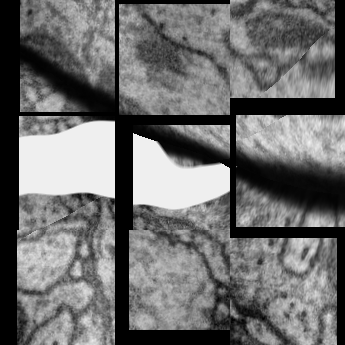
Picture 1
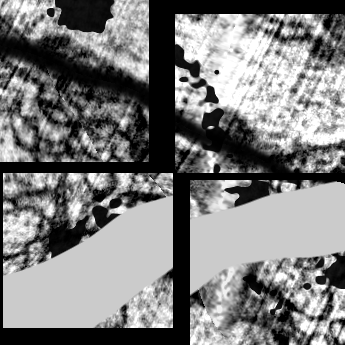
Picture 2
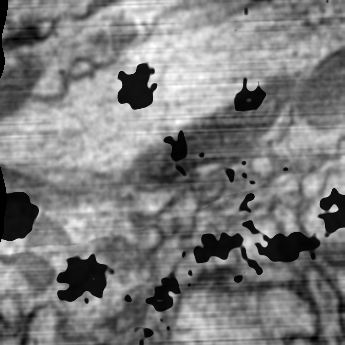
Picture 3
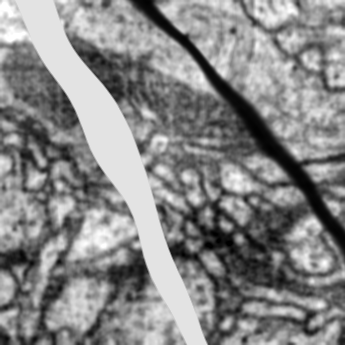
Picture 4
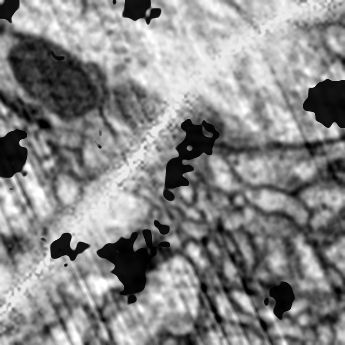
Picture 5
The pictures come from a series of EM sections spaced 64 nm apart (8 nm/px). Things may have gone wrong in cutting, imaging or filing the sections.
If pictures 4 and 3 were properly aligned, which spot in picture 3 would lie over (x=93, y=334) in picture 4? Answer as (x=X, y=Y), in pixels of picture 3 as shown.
(x=267, y=344)

